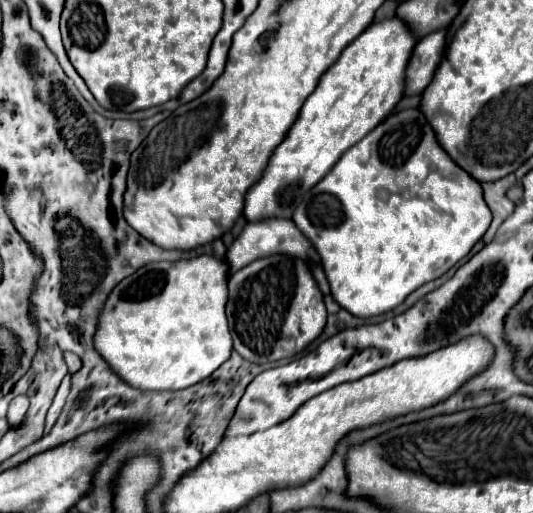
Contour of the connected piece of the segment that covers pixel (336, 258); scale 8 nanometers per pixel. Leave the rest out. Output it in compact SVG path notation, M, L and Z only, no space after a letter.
M405 109L399 111L391 117L387 117L383 123L379 123L367 137L363 137L357 145L353 145L347 153L343 153L343 157L337 161L337 165L303 197L303 201L297 205L293 217L291 217L297 225L297 229L301 229L301 233L311 241L311 245L315 247L315 251L321 257L321 265L323 271L327 273L327 281L331 287L331 295L333 299L347 309L351 315L355 317L373 317L373 315L381 315L387 313L391 309L395 309L397 305L401 305L405 301L405 297L409 293L413 293L417 287L421 287L423 283L429 283L437 277L441 277L445 271L449 271L459 259L463 259L471 247L483 237L483 233L487 231L489 223L491 223L491 211L487 209L485 201L483 201L483 193L481 193L481 185L475 183L467 173L463 173L461 167L457 167L449 155L439 147L433 129L427 125L423 113L419 109Z

